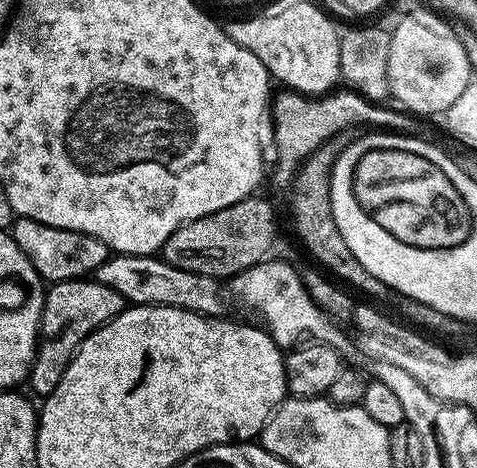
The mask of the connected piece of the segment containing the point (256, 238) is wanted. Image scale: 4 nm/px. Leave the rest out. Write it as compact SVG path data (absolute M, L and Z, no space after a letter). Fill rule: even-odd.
M260 197L243 198L238 204L230 204L230 208L222 208L222 212L202 216L178 228L166 240L164 261L174 268L221 280L231 279L232 275L265 261L276 238L276 210Z

